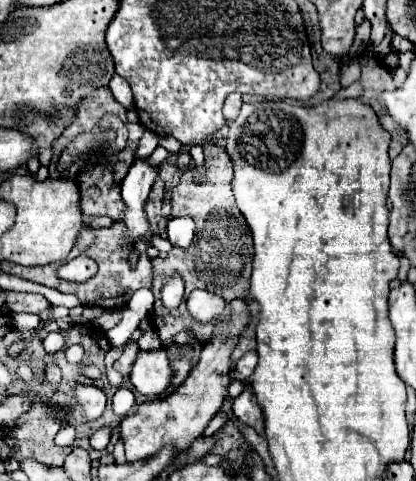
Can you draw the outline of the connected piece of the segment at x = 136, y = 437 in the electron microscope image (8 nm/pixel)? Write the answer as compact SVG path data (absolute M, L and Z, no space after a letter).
M234 298L230 302L232 316L220 322L214 330L214 338L202 348L198 364L190 370L188 378L168 396L140 404L136 414L130 414L120 424L120 440L126 446L126 460L132 464L154 456L166 444L174 444L178 450L186 450L198 434L204 432L208 422L218 414L224 400L228 398L230 384L230 356L238 344L240 334L250 322L250 310L244 298Z

